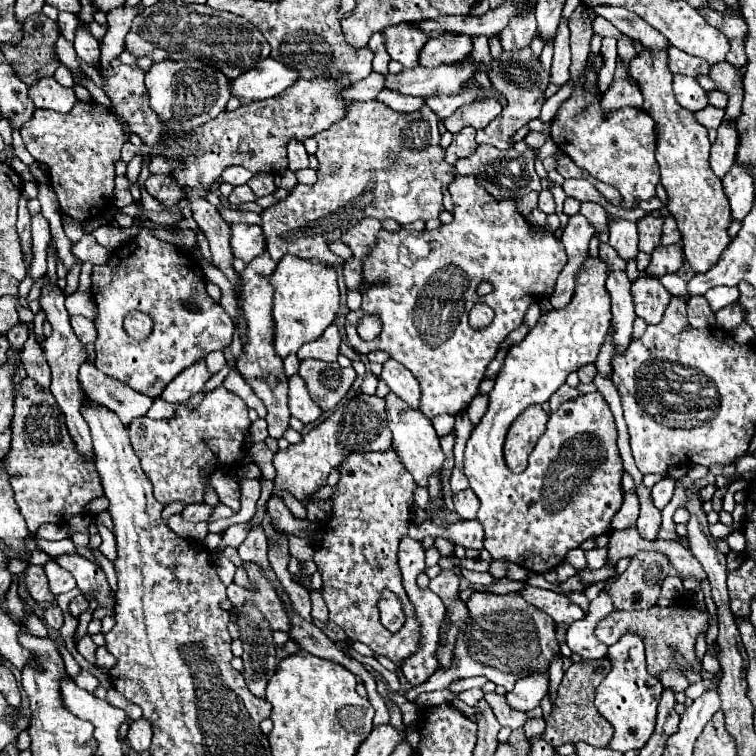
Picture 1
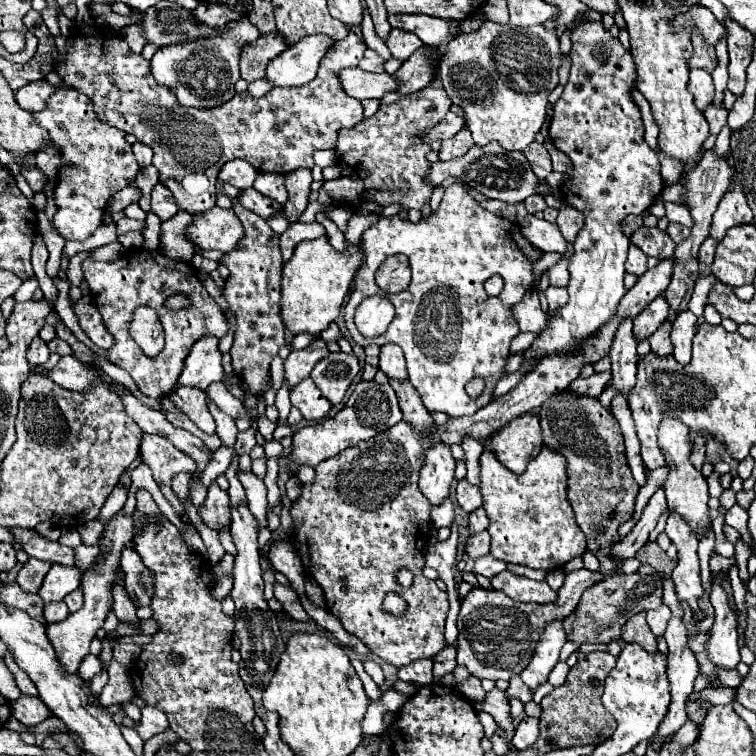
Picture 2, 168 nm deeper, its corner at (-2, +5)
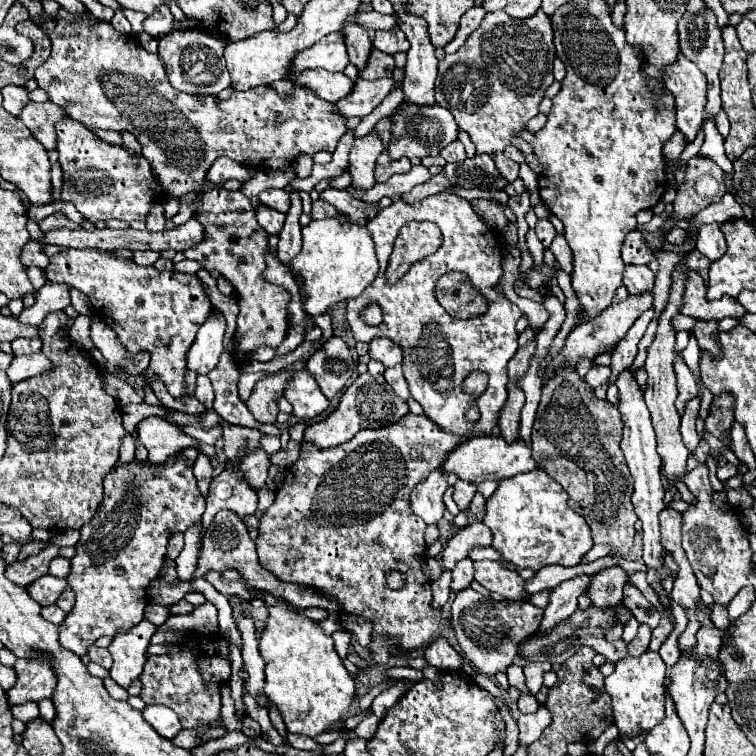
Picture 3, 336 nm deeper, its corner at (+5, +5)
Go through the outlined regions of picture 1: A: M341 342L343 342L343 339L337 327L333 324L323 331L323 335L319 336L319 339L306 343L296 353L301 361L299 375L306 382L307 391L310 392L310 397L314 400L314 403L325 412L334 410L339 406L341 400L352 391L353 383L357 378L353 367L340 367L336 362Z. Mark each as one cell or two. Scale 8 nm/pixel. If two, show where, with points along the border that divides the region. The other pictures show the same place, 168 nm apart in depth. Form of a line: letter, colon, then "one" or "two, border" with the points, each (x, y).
A: two, border (301, 362), (306, 358), (318, 358), (335, 362)

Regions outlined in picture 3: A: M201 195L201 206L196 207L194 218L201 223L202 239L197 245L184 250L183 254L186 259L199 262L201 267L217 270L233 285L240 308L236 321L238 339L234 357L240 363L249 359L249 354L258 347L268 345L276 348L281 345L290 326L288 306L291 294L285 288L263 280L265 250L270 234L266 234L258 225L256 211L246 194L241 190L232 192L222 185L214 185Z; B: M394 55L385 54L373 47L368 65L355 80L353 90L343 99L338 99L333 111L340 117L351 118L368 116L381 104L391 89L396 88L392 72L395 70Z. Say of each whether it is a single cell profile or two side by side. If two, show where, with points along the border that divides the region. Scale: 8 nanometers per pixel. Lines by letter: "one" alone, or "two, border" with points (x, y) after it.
A: one
B: two, border (359, 77), (369, 80), (385, 76), (391, 77)

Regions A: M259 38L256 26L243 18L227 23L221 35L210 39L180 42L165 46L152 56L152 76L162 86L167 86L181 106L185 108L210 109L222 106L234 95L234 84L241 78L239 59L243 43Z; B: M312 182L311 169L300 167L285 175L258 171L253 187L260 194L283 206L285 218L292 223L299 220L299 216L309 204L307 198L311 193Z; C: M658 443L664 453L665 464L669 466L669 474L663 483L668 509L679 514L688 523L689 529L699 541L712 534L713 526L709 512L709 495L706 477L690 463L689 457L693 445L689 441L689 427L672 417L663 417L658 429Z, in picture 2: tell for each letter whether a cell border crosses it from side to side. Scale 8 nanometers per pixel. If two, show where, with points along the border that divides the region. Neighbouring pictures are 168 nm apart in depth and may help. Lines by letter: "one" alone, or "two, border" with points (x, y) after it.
A: one
B: two, border (285, 175), (284, 185), (287, 199), (281, 205)
C: one

